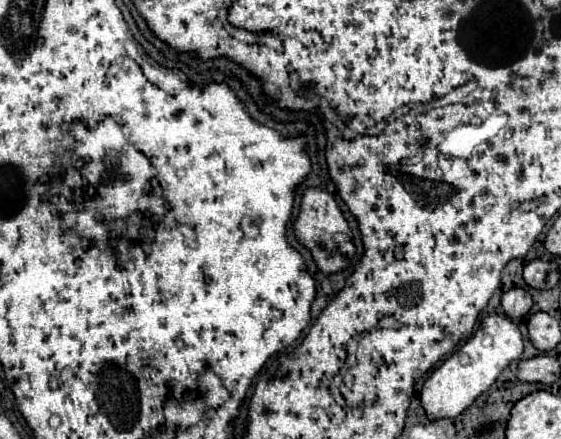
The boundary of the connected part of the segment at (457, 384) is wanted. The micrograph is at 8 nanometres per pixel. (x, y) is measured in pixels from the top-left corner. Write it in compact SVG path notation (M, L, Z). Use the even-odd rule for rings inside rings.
M487 314L477 332L455 352L451 354L423 384L421 390L421 404L427 418L443 420L443 418L457 418L463 414L477 396L487 392L497 376L513 362L519 360L523 354L523 338L517 324L499 314Z

